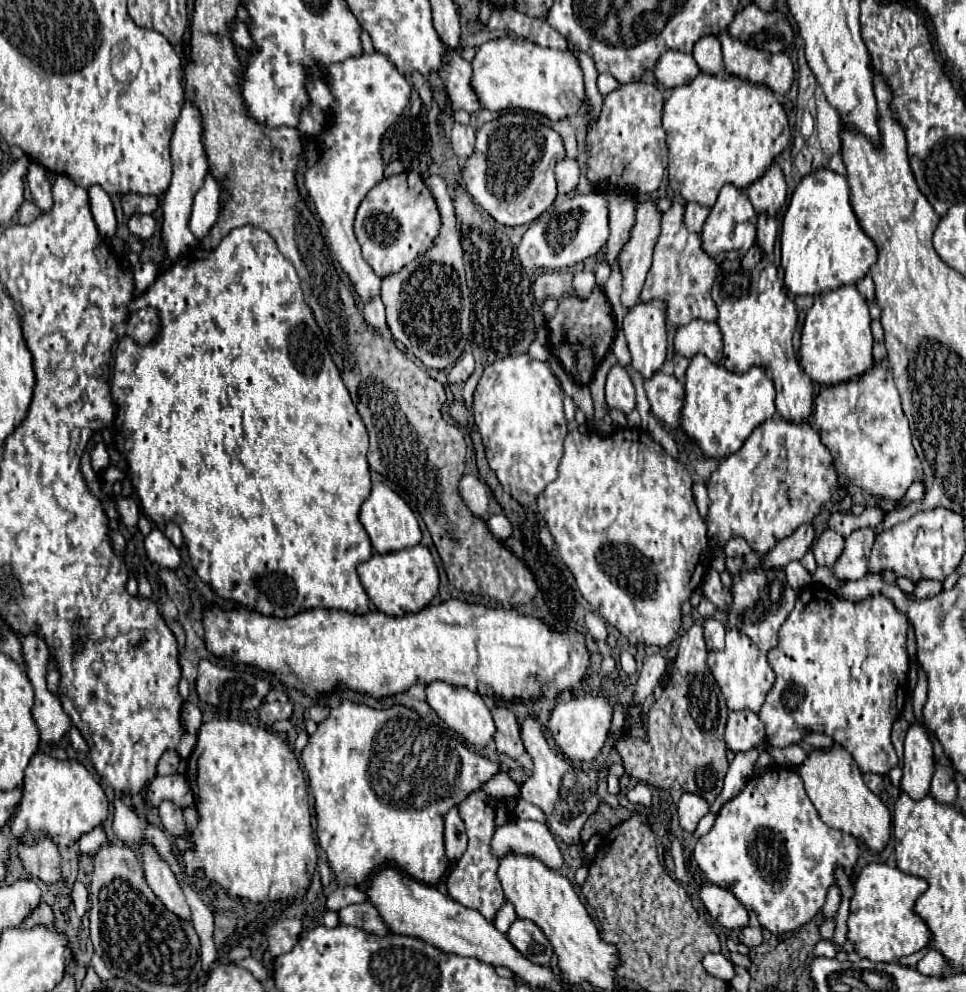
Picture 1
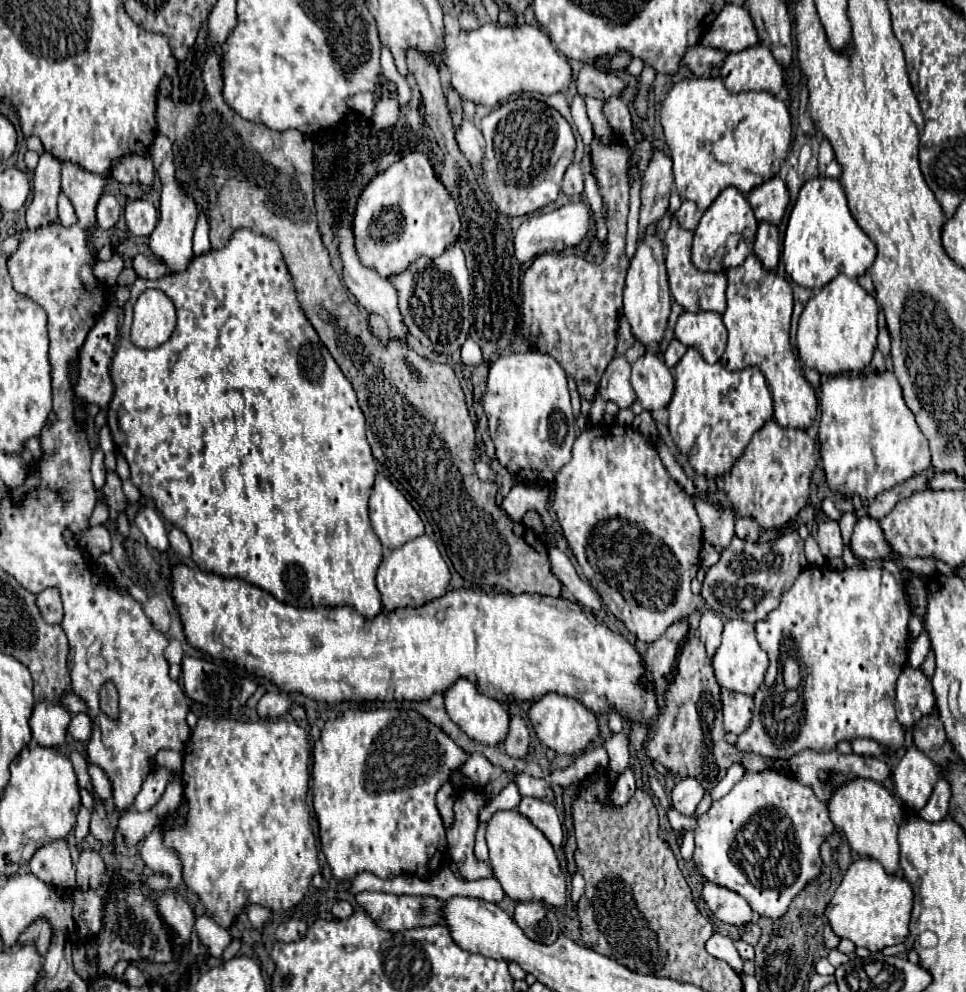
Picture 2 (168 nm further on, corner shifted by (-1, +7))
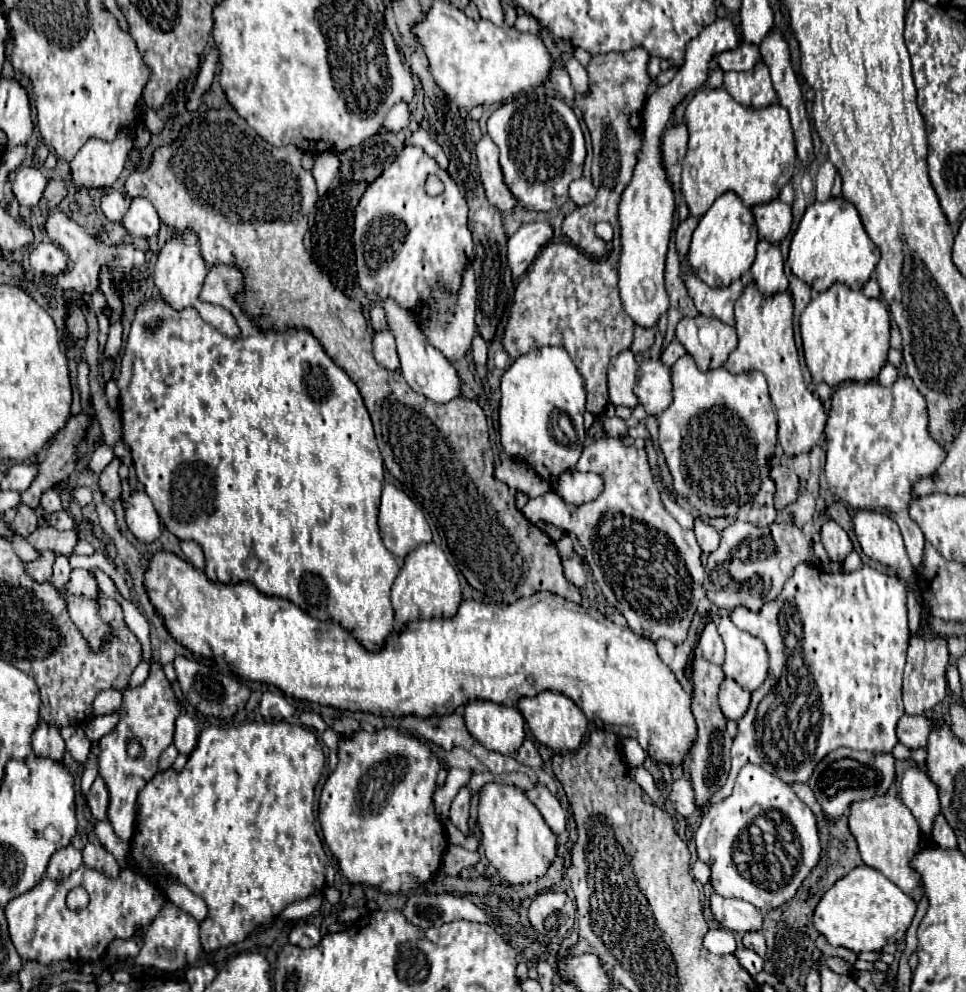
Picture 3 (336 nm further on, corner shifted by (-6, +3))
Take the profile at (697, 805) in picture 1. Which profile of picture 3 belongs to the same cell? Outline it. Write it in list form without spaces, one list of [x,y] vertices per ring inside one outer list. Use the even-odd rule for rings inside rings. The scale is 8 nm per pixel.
[[[681,778],[675,780],[669,792],[669,802],[671,806],[681,814],[681,816],[691,816],[695,812],[695,800],[693,800],[693,788],[691,784]]]

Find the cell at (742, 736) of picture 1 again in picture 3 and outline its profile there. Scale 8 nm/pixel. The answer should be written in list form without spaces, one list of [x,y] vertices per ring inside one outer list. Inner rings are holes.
[[[725,678],[719,688],[719,706],[729,720],[739,720],[749,708],[751,694],[743,690],[735,680]]]

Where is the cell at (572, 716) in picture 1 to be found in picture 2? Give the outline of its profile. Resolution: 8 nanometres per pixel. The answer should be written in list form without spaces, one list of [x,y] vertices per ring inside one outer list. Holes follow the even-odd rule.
[[[546,694],[538,702],[532,704],[530,712],[530,722],[538,734],[538,738],[558,754],[578,754],[582,752],[592,740],[598,738],[598,720],[592,710],[588,710],[580,700],[560,696],[560,694]]]

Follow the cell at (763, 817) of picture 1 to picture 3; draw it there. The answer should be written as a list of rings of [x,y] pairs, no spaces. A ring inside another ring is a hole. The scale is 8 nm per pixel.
[[[745,764],[735,780],[735,788],[729,798],[713,804],[703,816],[699,830],[695,832],[699,860],[711,866],[711,886],[721,896],[743,898],[761,912],[769,912],[797,892],[805,876],[819,862],[821,846],[817,834],[817,820],[809,806],[805,806],[793,788],[777,776],[765,772],[757,764]]]

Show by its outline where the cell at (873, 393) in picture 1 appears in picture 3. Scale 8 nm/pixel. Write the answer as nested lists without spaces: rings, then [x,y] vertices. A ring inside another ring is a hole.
[[[901,376],[889,388],[883,388],[877,382],[841,384],[833,394],[825,434],[825,476],[829,492],[851,508],[893,514],[903,534],[909,560],[915,572],[919,572],[925,538],[921,528],[909,518],[913,484],[921,478],[933,476],[941,460],[945,460],[945,450],[929,436],[925,398],[913,380]]]

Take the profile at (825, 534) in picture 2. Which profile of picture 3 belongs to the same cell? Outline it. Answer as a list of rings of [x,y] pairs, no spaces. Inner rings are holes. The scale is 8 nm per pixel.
[[[827,520],[821,526],[821,542],[833,562],[843,562],[847,554],[853,550],[853,544],[847,532],[835,520]]]

